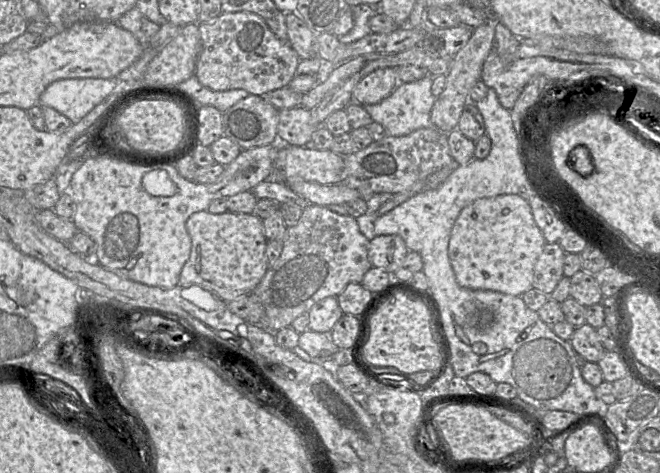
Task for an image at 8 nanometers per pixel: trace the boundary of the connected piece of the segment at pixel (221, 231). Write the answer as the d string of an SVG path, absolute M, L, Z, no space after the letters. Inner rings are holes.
M207 210L193 213L186 222L191 238L191 251L181 269L178 285L200 286L224 302L231 302L251 293L268 270L267 238L263 222L255 214L213 214Z

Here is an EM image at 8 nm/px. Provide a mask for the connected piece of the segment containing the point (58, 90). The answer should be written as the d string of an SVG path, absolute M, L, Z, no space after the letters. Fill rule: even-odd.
M117 78L60 79L46 87L39 103L54 108L75 124L119 86Z

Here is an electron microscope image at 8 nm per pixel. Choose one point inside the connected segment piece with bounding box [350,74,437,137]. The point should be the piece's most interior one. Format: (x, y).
(408, 108)

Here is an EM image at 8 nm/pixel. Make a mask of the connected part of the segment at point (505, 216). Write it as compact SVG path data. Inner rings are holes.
M514 194L480 198L456 219L448 256L458 284L471 290L522 295L533 287L534 267L546 241L528 202Z

